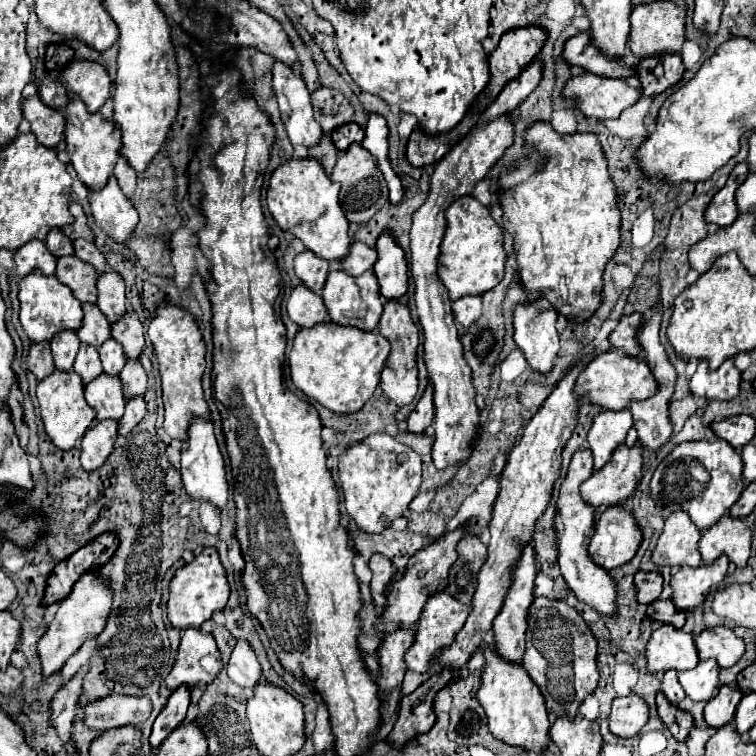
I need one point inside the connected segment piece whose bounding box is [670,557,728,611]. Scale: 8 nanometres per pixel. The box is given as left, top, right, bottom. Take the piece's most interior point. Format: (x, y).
(689, 585)

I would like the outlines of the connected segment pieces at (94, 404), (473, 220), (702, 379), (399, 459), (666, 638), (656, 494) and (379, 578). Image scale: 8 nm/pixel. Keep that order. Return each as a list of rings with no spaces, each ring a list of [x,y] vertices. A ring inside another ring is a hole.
[[[100,373],[86,383],[86,401],[96,411],[96,419],[120,419],[124,413],[124,395],[120,377]]]
[[[472,195],[458,197],[446,211],[446,235],[438,259],[438,275],[446,285],[450,299],[456,301],[464,295],[482,295],[496,287],[504,275],[504,231],[490,215],[490,207],[482,205]]]
[[[726,359],[716,371],[708,371],[706,361],[698,363],[694,377],[690,379],[690,393],[702,399],[730,401],[740,393],[740,371],[734,367],[732,359]]]
[[[372,433],[340,455],[338,475],[344,491],[346,511],[364,533],[380,535],[390,523],[408,511],[422,483],[422,461],[408,445],[386,433]]]
[[[662,625],[656,629],[646,645],[648,671],[686,671],[698,665],[698,651],[690,633],[674,629],[672,625]]]
[[[714,439],[716,443],[710,441],[688,441],[688,443],[680,443],[672,449],[672,453],[656,467],[652,481],[650,481],[650,497],[654,499],[654,503],[658,503],[660,507],[668,509],[668,511],[686,511],[692,519],[692,523],[704,531],[710,529],[740,497],[742,489],[744,489],[744,481],[742,481],[742,459],[740,453],[728,445],[724,439]]]
[[[380,553],[372,555],[370,569],[372,569],[372,581],[370,581],[372,599],[378,607],[382,607],[386,601],[386,589],[388,589],[392,577],[396,575],[396,569],[394,569],[392,561],[388,557],[382,557]]]

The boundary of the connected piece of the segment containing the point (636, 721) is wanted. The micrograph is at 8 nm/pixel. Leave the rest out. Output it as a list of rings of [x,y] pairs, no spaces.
[[[616,697],[610,711],[610,731],[618,737],[634,737],[648,721],[648,705],[636,697]]]

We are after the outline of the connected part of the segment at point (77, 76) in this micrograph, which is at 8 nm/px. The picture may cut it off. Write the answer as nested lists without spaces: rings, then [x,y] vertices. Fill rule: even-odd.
[[[72,61],[62,71],[62,83],[68,91],[82,99],[90,111],[98,111],[110,97],[110,77],[100,63],[94,61]]]

